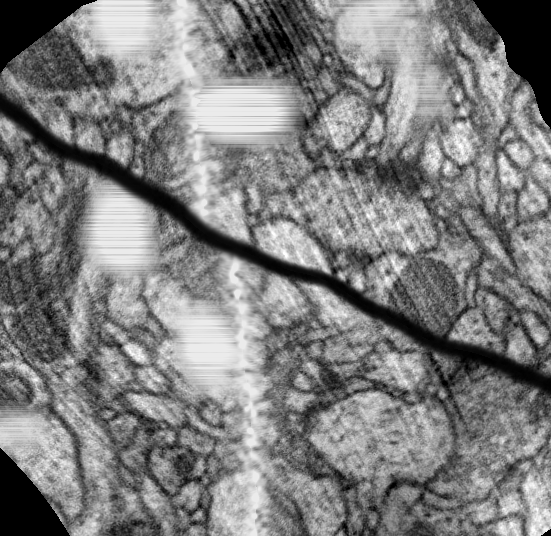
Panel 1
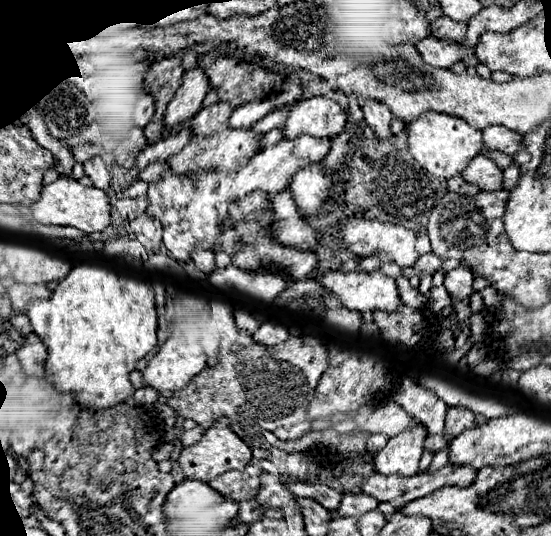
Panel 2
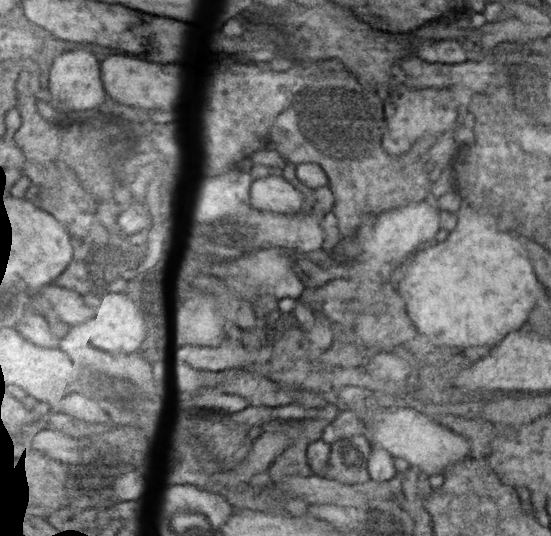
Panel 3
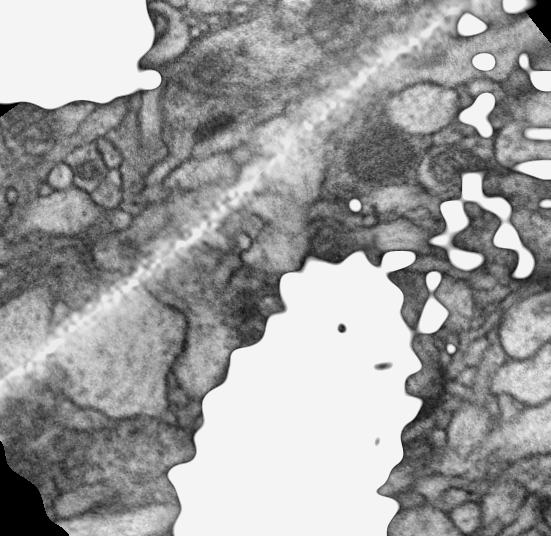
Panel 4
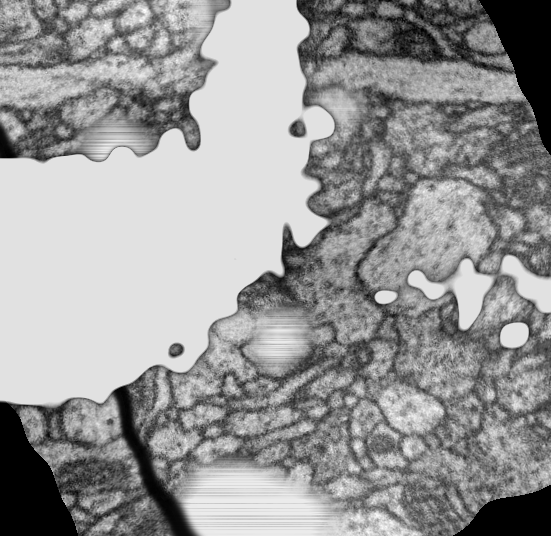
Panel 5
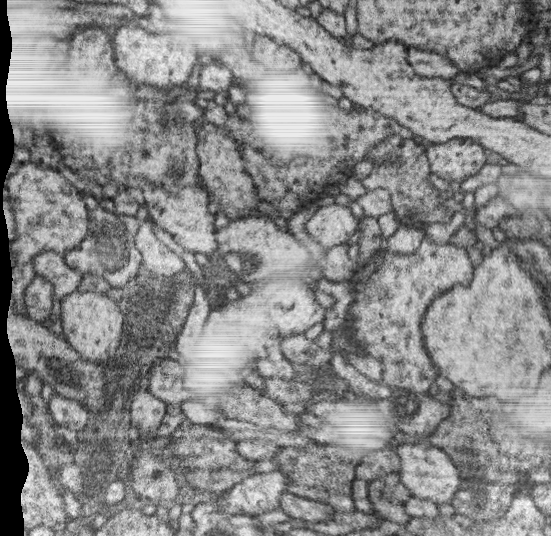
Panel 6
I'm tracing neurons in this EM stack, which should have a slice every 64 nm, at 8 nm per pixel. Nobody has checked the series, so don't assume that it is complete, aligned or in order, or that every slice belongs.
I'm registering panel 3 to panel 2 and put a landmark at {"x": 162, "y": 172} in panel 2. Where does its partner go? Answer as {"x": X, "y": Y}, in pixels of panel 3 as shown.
{"x": 312, "y": 394}

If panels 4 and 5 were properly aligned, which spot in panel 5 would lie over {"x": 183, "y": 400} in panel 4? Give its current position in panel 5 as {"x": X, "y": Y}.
{"x": 394, "y": 192}

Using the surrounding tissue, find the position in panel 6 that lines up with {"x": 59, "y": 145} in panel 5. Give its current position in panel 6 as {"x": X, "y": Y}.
{"x": 246, "y": 69}

